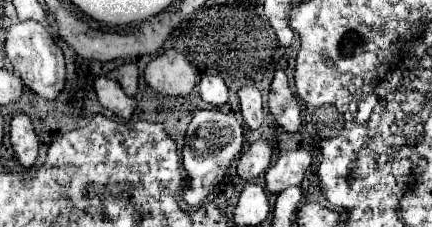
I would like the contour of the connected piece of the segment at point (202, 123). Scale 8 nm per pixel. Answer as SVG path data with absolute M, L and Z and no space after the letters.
M218 109L196 111L196 115L188 125L184 147L182 147L182 167L186 169L186 177L188 177L188 187L182 193L186 205L190 207L200 205L214 191L214 187L222 183L228 165L242 151L242 145L244 145L242 125L232 113L222 113Z

